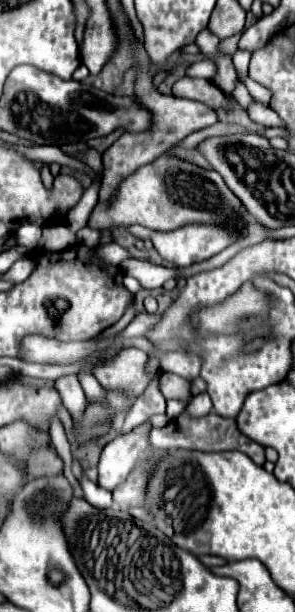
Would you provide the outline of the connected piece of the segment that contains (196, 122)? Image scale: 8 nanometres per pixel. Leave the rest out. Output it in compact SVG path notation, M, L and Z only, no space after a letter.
M141 74L137 78L137 84L135 84L135 90L137 90L137 100L141 100L141 104L153 112L153 120L155 124L151 124L151 128L147 132L141 132L141 134L131 134L131 132L123 132L119 140L113 142L113 146L109 150L103 152L103 182L101 182L101 190L99 190L99 202L101 204L107 204L107 202L113 202L115 196L117 196L117 190L119 190L119 184L131 176L137 168L153 162L157 156L161 156L165 150L169 150L175 142L183 140L187 134L195 132L195 130L201 130L201 128L207 128L207 126L213 126L219 116L213 108L207 108L205 104L201 102L195 102L195 100L187 100L187 98L175 98L175 96L165 96L165 94L159 94L153 90L153 80L149 74Z

